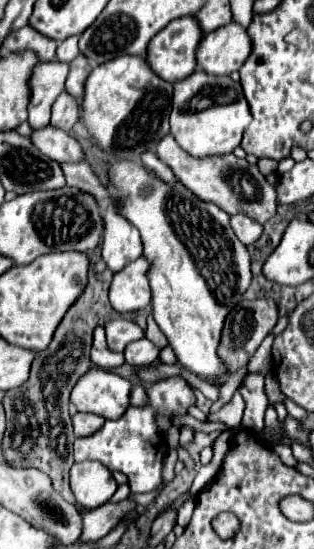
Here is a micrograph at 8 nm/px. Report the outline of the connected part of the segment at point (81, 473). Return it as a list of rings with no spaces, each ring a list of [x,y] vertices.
[[[76,462],[70,470],[70,488],[80,506],[94,510],[112,498],[118,484],[104,464]]]

